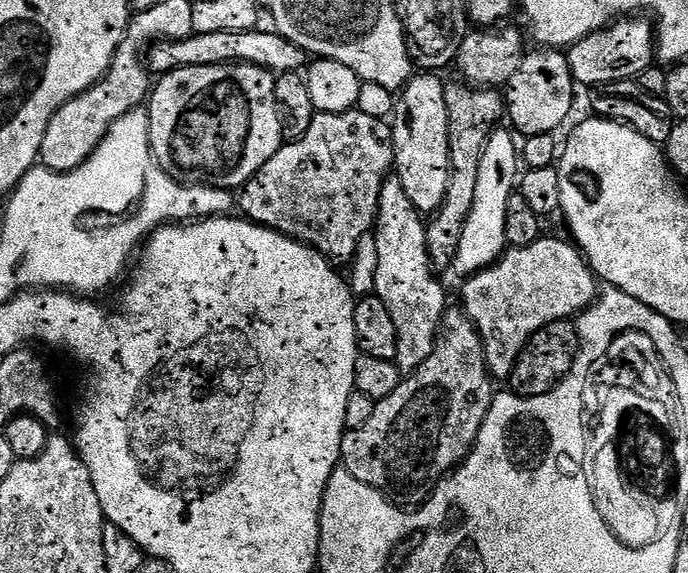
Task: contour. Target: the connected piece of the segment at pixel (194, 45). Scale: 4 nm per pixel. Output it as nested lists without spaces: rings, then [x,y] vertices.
[[[275,30],[260,32],[223,32],[222,34],[202,34],[201,32],[181,40],[158,40],[146,53],[148,71],[152,74],[173,72],[190,66],[214,66],[215,64],[257,64],[273,74],[300,72],[306,64],[306,54],[294,42]]]

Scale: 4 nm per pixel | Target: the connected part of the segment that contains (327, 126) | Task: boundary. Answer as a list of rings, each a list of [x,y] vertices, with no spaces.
[[[359,110],[351,112],[317,112],[310,130],[302,138],[281,144],[280,149],[250,178],[238,196],[238,208],[253,224],[261,224],[301,240],[316,248],[329,261],[351,261],[358,242],[375,229],[378,202],[384,181],[396,162],[392,129],[387,119],[379,120]]]

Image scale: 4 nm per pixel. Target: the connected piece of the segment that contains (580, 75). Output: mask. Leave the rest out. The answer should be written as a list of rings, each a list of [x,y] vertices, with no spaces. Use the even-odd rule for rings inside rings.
[[[620,18],[608,25],[583,36],[577,44],[567,49],[572,79],[577,85],[595,89],[614,82],[638,78],[654,60],[654,24],[651,19]]]

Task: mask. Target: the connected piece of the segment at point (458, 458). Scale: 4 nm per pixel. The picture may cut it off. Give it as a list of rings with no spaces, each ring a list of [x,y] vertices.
[[[452,306],[447,309],[440,323],[440,329],[436,332],[436,345],[430,354],[430,358],[426,358],[426,362],[422,362],[422,366],[418,366],[418,370],[407,373],[401,379],[398,390],[394,390],[394,394],[390,394],[390,398],[382,398],[376,401],[376,409],[374,414],[370,414],[370,419],[366,421],[360,428],[350,428],[345,431],[344,441],[342,441],[342,450],[340,451],[340,459],[342,466],[350,474],[354,474],[356,482],[366,482],[369,488],[378,488],[388,490],[391,484],[396,484],[396,492],[399,503],[404,506],[419,506],[432,495],[432,491],[436,489],[437,484],[452,471],[453,468],[460,467],[472,452],[472,445],[475,444],[478,434],[482,430],[482,422],[488,417],[488,411],[492,405],[492,397],[494,395],[494,377],[488,371],[488,363],[486,362],[486,354],[482,346],[482,338],[478,334],[476,327],[472,325],[472,320],[467,313],[459,307]]]

